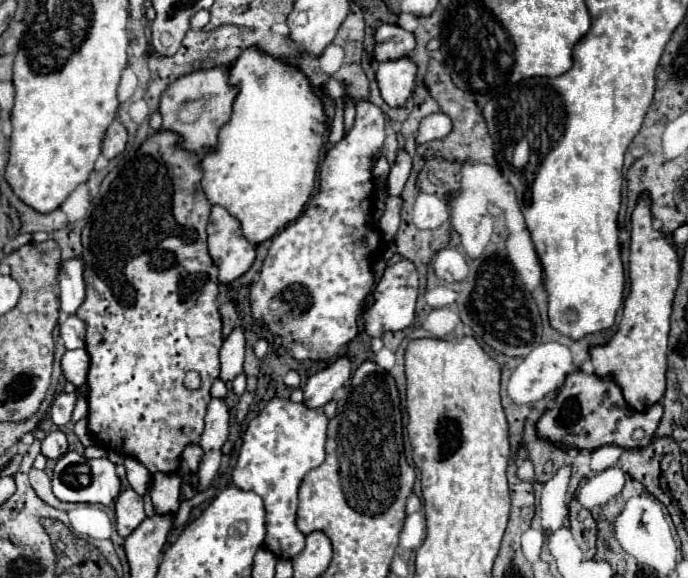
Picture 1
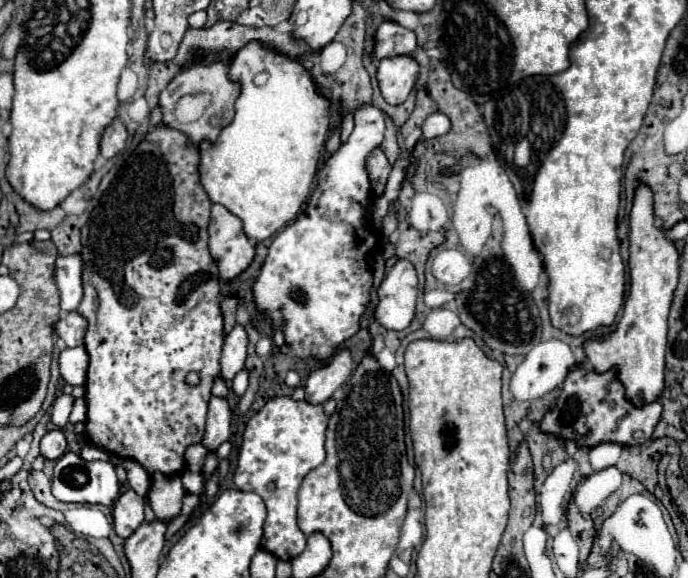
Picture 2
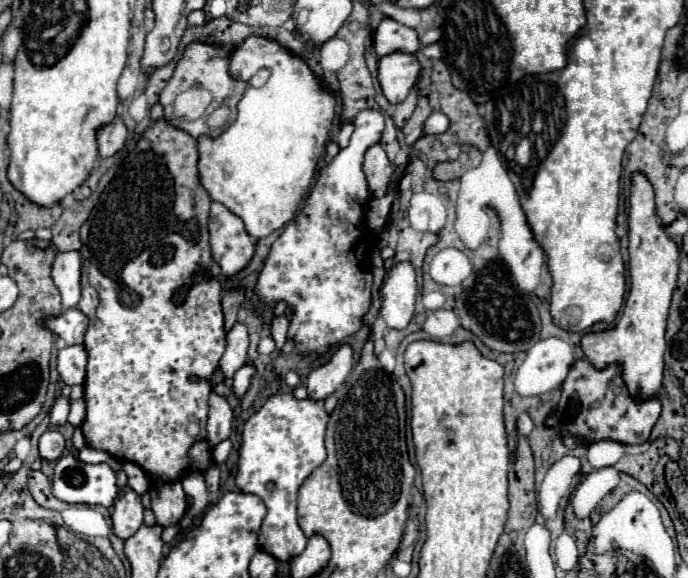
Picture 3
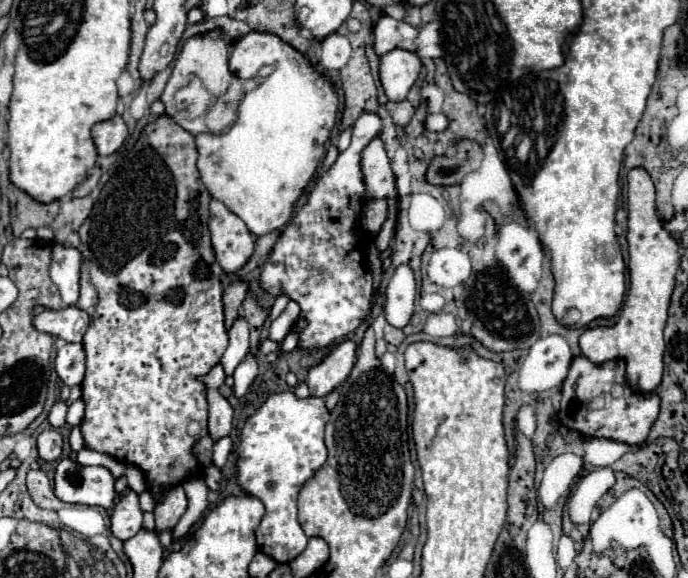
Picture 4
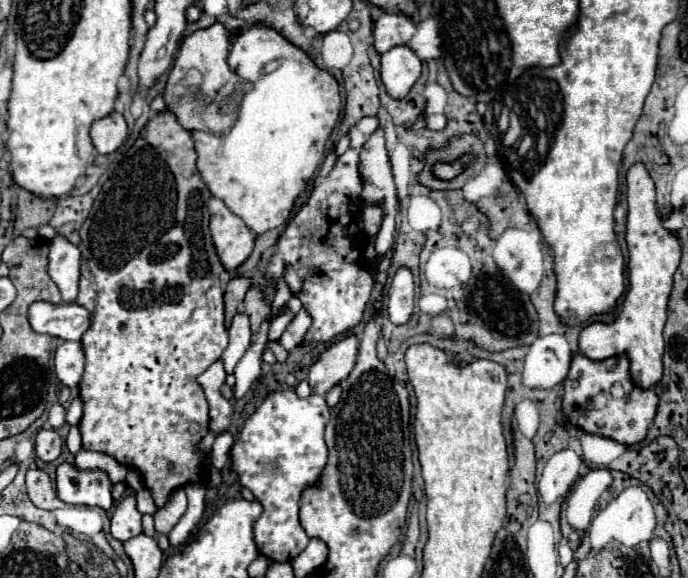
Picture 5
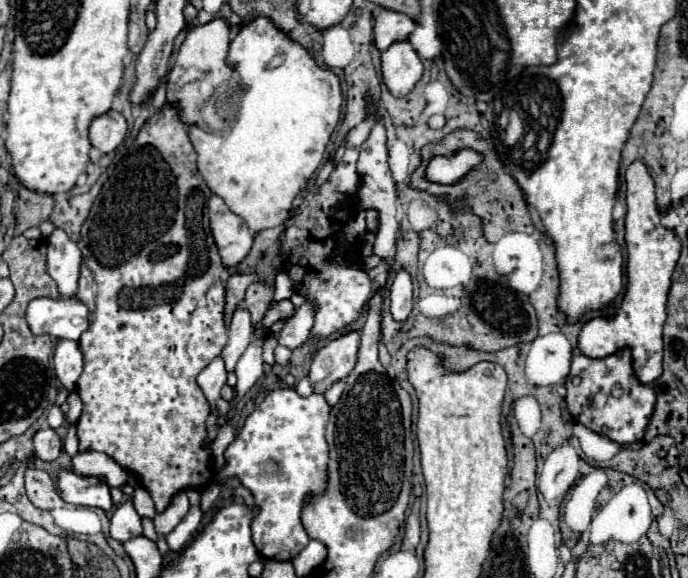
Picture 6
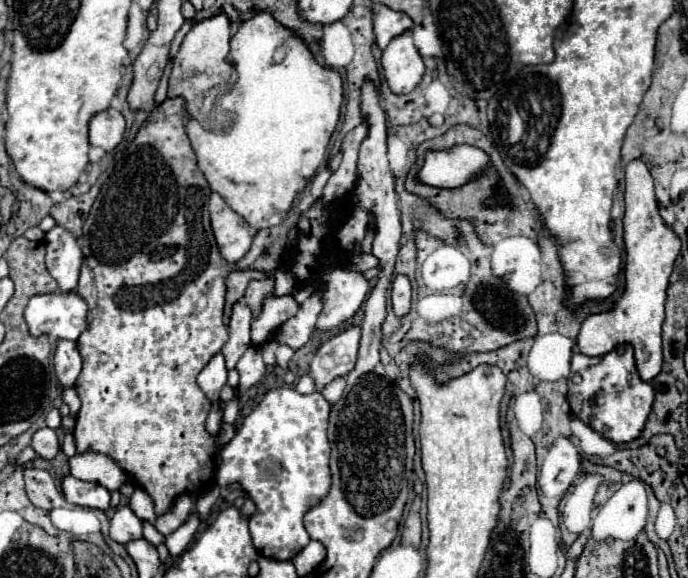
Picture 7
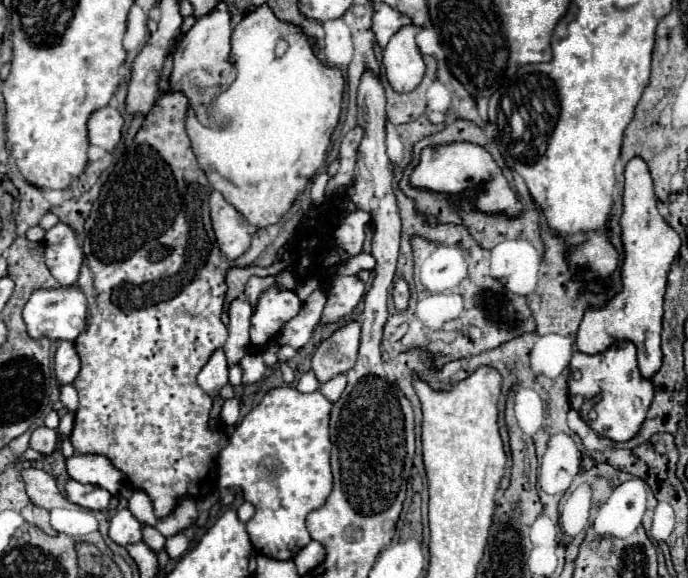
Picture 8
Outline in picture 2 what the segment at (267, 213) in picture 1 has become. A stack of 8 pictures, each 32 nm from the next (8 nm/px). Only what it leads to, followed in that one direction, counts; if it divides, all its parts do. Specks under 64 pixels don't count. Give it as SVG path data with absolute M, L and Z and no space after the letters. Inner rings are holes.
M250 40L230 60L230 80L242 84L242 96L236 100L236 116L232 124L224 126L216 142L200 142L200 182L212 202L226 206L244 224L248 238L260 242L284 228L296 218L300 206L310 196L310 188L316 176L320 152L324 150L324 138L330 130L330 100L316 90L310 72L286 54L266 46L260 40ZM258 72L268 72L264 86L254 86L252 78Z

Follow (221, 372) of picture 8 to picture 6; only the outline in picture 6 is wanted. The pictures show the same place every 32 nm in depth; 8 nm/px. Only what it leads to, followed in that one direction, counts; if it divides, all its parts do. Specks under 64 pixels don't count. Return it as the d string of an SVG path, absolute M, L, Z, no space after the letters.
M222 356L214 358L200 374L198 374L198 386L204 390L210 408L220 416L220 424L226 424L226 412L228 412L228 402L224 402L220 398L220 388L226 384L226 368L224 368L224 360Z

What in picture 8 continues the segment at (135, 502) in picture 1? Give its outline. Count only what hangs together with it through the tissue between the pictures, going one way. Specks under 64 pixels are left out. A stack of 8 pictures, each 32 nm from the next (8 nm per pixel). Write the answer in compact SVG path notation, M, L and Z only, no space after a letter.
M128 508L118 510L112 518L110 518L110 538L120 544L120 546L128 546L128 544L138 544L138 540L142 540L142 526L140 522L130 514Z

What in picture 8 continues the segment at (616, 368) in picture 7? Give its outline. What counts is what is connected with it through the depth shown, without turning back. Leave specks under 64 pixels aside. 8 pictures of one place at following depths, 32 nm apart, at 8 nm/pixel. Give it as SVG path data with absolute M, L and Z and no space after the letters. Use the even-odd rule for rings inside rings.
M630 340L614 342L606 352L598 354L584 354L574 352L570 360L570 370L580 370L582 378L568 378L568 396L572 402L572 408L582 416L582 420L600 436L610 440L630 440L640 424L646 418L648 406L654 396L654 386L648 378L644 378L638 370L636 360L636 346ZM590 410L596 410L596 418L592 420L588 416Z

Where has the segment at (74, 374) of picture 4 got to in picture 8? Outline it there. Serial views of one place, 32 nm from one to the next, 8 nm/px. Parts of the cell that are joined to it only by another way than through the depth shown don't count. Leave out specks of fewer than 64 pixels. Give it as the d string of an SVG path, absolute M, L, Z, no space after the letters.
M60 342L54 356L54 372L62 384L70 384L80 370L80 358L72 342Z

